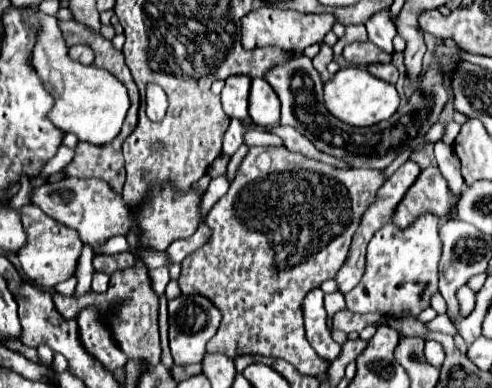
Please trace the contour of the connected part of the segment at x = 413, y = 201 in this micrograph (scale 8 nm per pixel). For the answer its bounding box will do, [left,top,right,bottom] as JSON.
[391,167,455,227]

